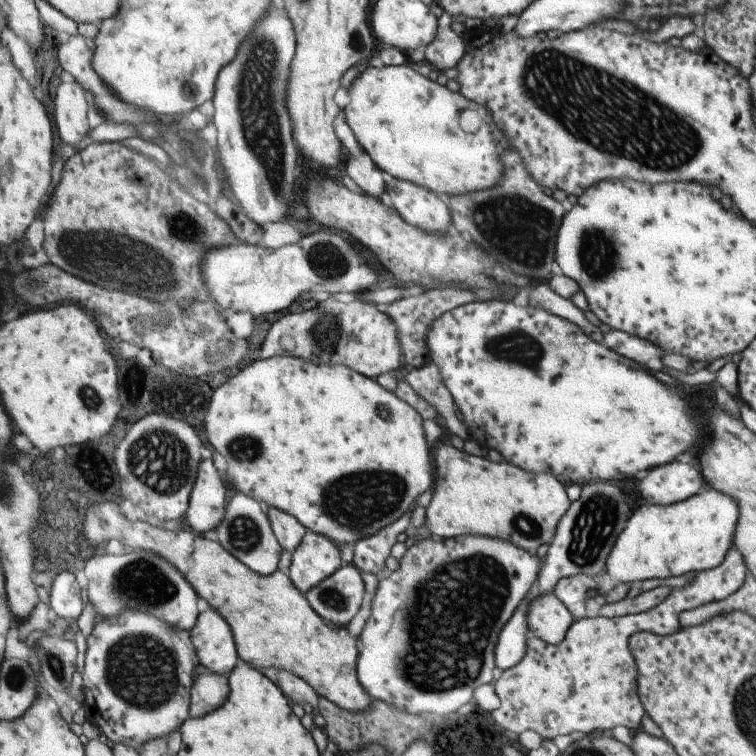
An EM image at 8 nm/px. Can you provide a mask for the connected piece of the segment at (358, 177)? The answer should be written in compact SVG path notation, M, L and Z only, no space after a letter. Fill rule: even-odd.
M363 151L358 156L349 156L349 164L345 165L347 172L369 196L381 198L388 188L385 178L387 173L375 164L369 154Z

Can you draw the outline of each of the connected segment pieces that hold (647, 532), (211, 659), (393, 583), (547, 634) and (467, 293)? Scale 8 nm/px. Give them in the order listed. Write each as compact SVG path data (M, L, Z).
M701 488L694 496L671 505L644 503L632 510L604 563L604 572L619 583L641 584L651 578L680 576L716 568L733 546L737 502L727 494Z
M209 607L190 632L201 664L213 673L228 676L237 666L240 654L232 626L225 616Z
M461 536L461 538L449 538L449 540L423 540L413 544L406 550L403 558L399 560L399 568L390 572L387 577L379 578L378 587L373 596L371 596L371 615L363 633L360 635L363 649L358 659L358 676L361 685L372 696L373 700L381 700L387 702L388 705L402 709L407 713L415 715L421 712L437 712L437 714L449 714L455 712L465 706L467 702L473 702L473 694L479 686L490 684L495 678L496 649L500 640L501 632L505 626L512 620L513 614L517 608L525 602L526 597L531 590L535 588L541 571L541 561L537 556L525 552L523 548L517 548L511 542L505 540L497 540L497 538L481 538L481 536Z
M555 592L537 596L528 609L530 632L551 645L559 645L565 640L573 620L572 613Z
M447 286L447 288L437 288L437 290L419 292L419 294L413 294L412 292L410 297L403 297L384 308L388 316L391 316L393 321L396 321L397 325L400 326L400 344L402 345L404 365L410 368L418 368L432 362L430 348L427 345L432 325L443 314L461 307L463 304L467 305L473 300L477 300L477 296L471 290L457 288L457 286Z

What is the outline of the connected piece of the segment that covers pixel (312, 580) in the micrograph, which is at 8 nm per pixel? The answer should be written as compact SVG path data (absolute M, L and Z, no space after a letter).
M308 531L304 543L293 553L289 576L296 588L307 595L344 566L335 541L323 534Z

